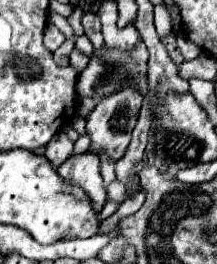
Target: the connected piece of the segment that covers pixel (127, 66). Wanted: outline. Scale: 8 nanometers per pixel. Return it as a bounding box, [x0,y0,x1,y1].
[77,40,149,98]

